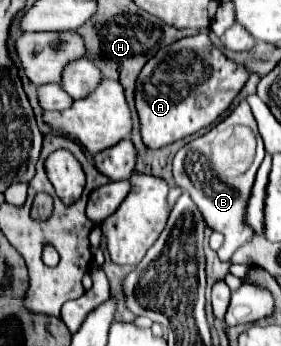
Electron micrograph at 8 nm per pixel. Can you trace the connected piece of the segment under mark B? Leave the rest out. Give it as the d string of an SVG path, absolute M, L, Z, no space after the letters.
M241 100L233 110L231 110L231 114L227 116L227 118L223 118L219 124L215 124L205 136L199 136L199 138L195 138L193 142L189 142L189 144L185 144L183 148L179 148L177 150L177 154L175 154L175 160L173 160L173 176L175 176L175 182L177 182L177 186L181 186L185 192L189 192L191 194L191 198L195 200L195 204L199 206L199 210L201 210L201 214L205 216L205 220L207 220L207 224L213 228L213 230L217 230L217 232L221 232L223 234L223 244L221 244L221 248L217 250L217 254L219 254L219 258L223 260L223 262L227 262L227 260L231 260L231 256L233 256L233 252L239 248L239 246L243 246L251 236L253 236L253 230L249 228L249 226L245 226L245 206L247 206L247 200L249 200L249 194L251 194L251 186L253 186L253 180L255 180L255 172L257 172L257 168L259 168L259 164L261 164L261 160L263 160L263 146L261 146L261 140L257 138L257 156L255 156L255 160L253 160L253 166L247 170L247 172L243 172L243 174L239 174L239 176L225 176L225 174L215 174L213 172L213 166L211 166L211 148L209 148L209 144L211 144L211 140L215 138L215 134L219 132L219 130L223 130L223 128L227 128L227 126L233 126L233 124L243 124L243 126L249 126L255 134L257 134L257 122L255 122L255 118L253 118L253 114L251 114L251 108L249 108L249 104L245 102L245 100Z

